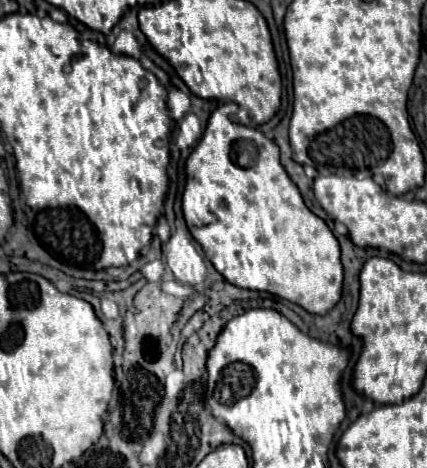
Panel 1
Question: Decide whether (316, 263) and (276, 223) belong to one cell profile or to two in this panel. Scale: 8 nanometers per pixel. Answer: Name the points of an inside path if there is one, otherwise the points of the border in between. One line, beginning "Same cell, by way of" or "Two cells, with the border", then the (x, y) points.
Same cell, by way of (296, 245)

